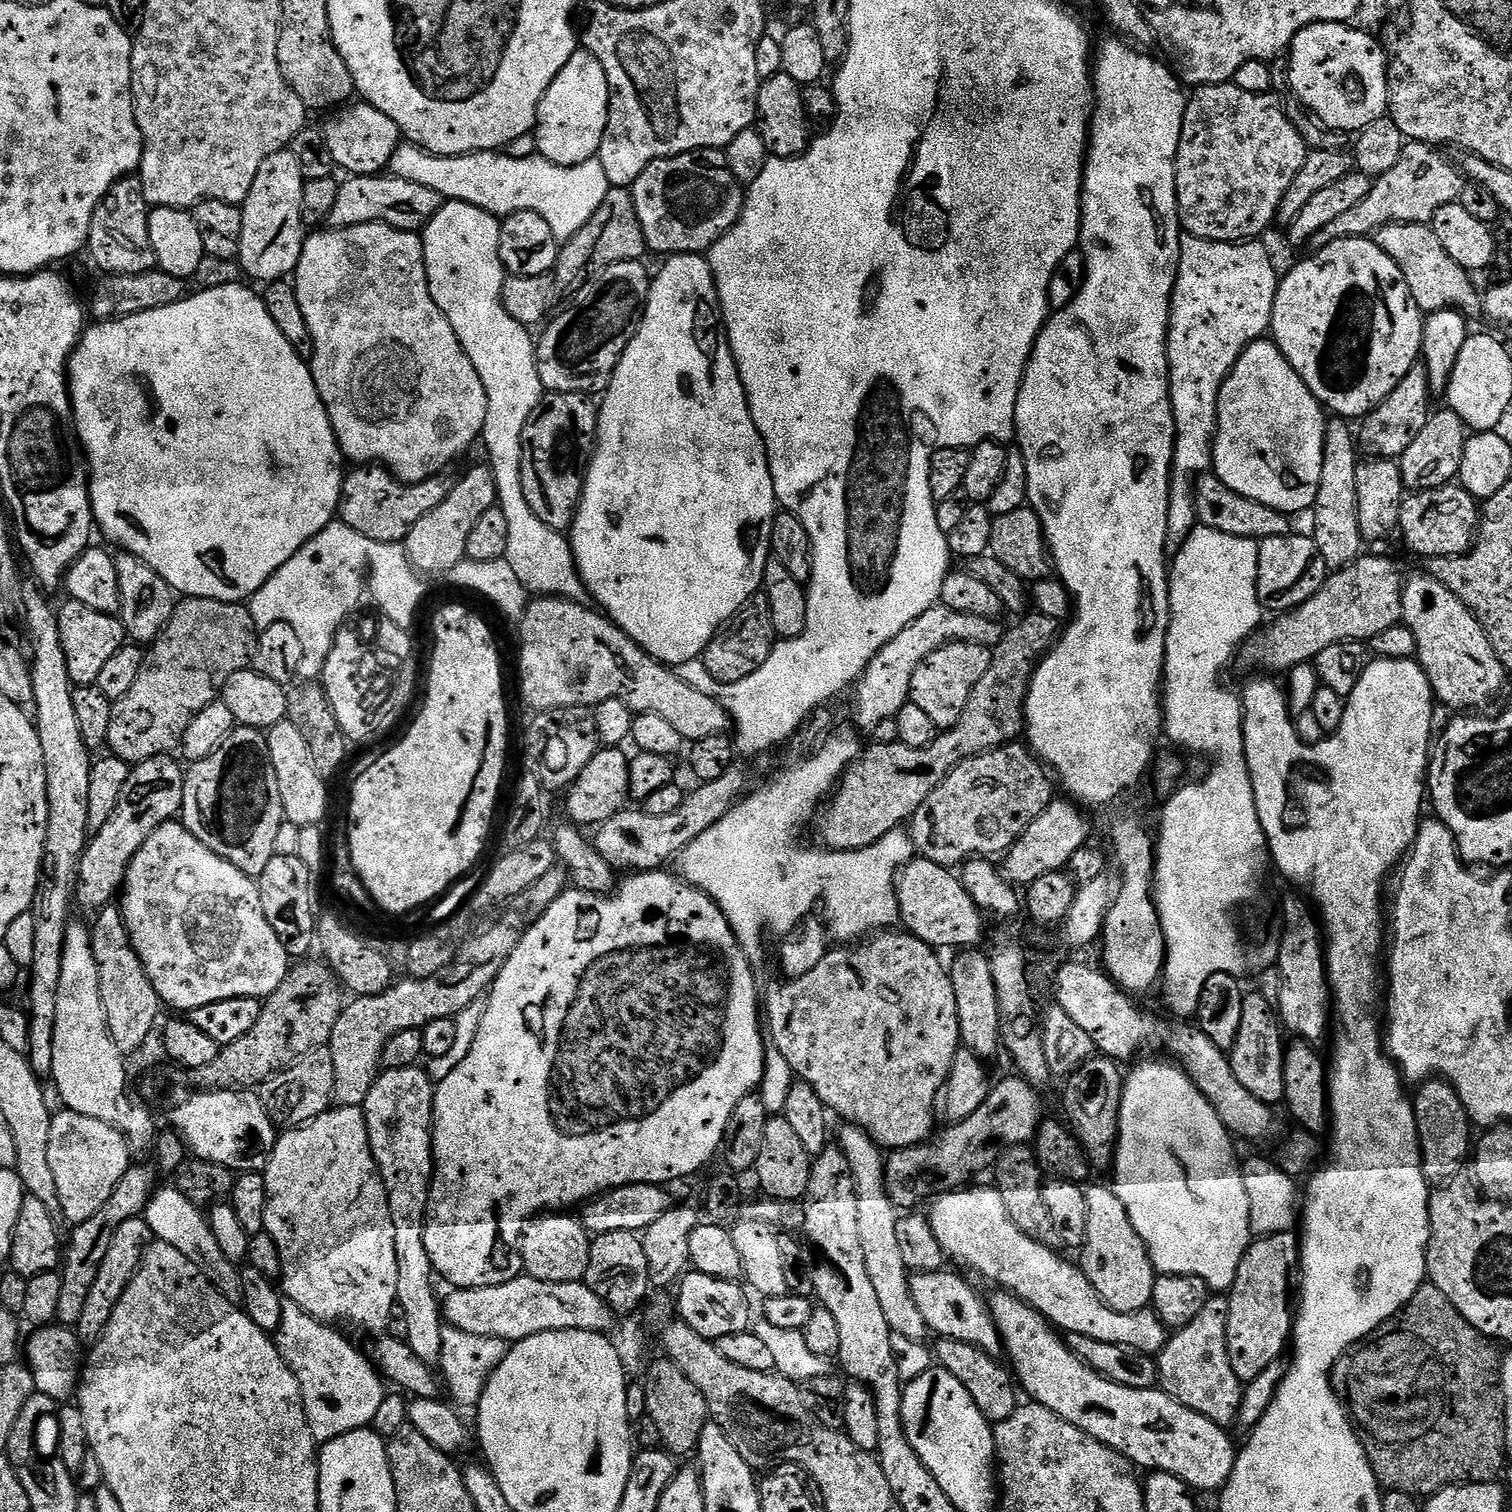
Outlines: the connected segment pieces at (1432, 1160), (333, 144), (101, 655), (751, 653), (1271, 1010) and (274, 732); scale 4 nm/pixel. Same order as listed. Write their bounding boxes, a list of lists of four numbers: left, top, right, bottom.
[[1412,1078,1472,1184],[322,102,402,176],[56,598,126,685],[702,594,777,684],[1230,991,1286,1106],[266,718,329,829]]

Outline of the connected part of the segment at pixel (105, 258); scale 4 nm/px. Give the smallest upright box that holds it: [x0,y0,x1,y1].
[86,175,156,276]

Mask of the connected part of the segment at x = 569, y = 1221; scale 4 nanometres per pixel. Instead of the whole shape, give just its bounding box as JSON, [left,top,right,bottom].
[520,1214,593,1282]

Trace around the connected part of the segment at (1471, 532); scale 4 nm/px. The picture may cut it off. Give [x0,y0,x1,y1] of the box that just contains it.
[1398,486,1481,558]

